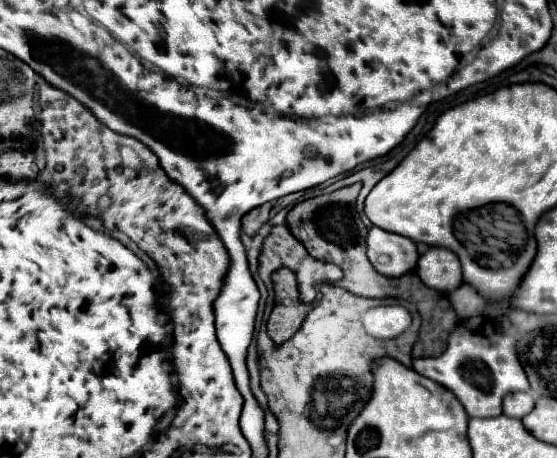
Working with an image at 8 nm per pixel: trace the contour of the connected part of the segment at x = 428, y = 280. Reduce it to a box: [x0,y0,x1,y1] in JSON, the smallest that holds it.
[417,246,461,292]

